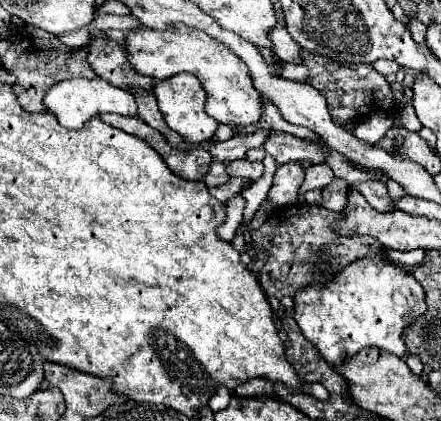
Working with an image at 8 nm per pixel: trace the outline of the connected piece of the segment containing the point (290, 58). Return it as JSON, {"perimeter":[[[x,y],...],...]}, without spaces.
{"perimeter":[[[277,25],[275,31],[271,33],[271,39],[273,39],[273,51],[283,63],[299,65],[303,61],[301,47],[293,37],[289,37],[289,33],[285,31],[285,25]]]}

